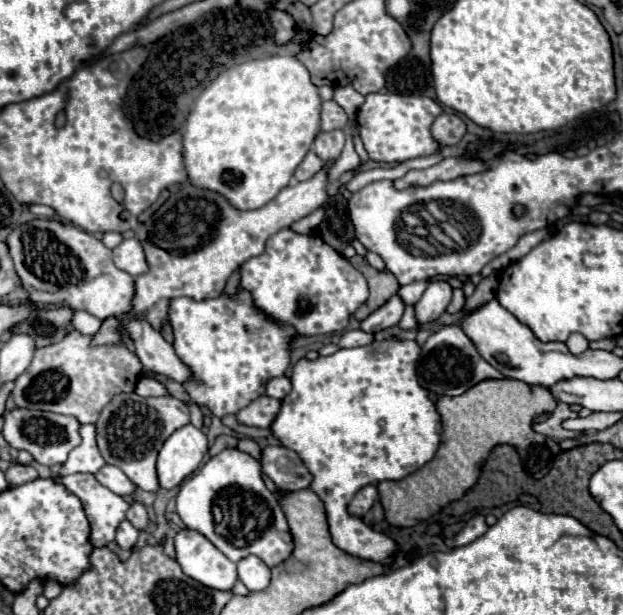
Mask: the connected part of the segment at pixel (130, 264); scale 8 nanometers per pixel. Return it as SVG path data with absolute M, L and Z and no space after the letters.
M137 238L123 240L117 248L113 248L113 260L119 270L125 270L131 276L139 276L147 272L145 254L141 248L141 242Z

